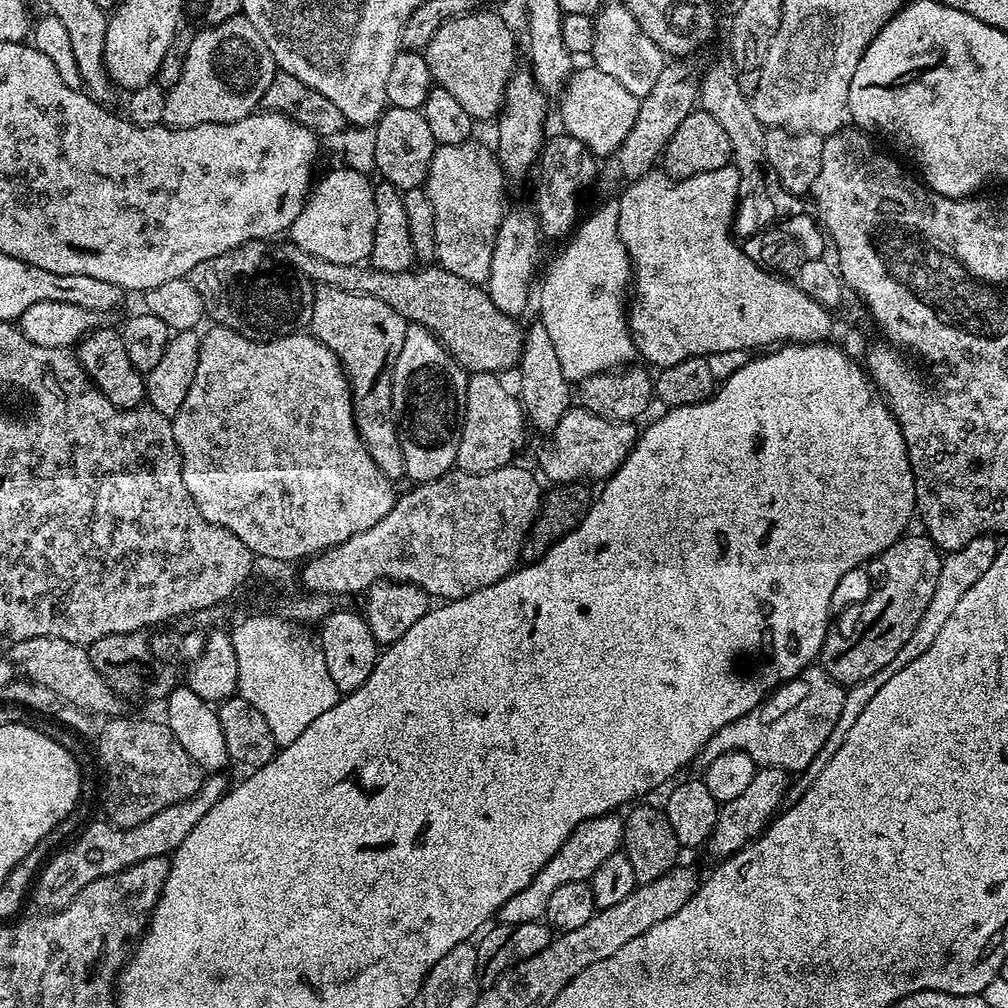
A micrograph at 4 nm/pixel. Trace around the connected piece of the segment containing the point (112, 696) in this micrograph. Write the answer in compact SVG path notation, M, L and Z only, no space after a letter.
M26 638L17 640L6 656L27 679L34 683L48 686L66 703L70 703L83 711L90 712L97 718L116 718L124 708L121 697L102 678L102 674L90 662L85 645L71 644L62 638Z

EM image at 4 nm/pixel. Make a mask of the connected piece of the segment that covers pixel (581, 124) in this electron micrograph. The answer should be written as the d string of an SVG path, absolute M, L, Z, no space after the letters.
M589 66L573 71L563 89L560 100L560 120L564 123L563 131L569 136L578 138L593 157L611 157L622 146L626 134L634 126L640 109L640 100L618 78L610 78L610 74L602 74L602 70Z

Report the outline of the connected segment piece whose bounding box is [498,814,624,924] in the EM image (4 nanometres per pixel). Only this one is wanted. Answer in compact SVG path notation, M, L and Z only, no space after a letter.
M609 814L583 820L570 834L570 838L562 842L558 854L554 854L554 858L550 858L550 862L546 862L546 866L538 870L530 886L526 886L526 890L518 890L514 898L510 898L503 904L498 913L499 923L517 924L540 920L546 910L546 902L550 902L558 886L566 886L566 882L578 882L579 880L591 881L594 870L598 870L598 866L602 866L602 862L606 862L610 854L621 851L623 843L624 821L619 815Z

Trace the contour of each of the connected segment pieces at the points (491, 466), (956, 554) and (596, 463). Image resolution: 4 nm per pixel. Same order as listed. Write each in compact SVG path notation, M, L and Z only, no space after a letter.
M473 372L468 378L464 425L458 442L456 468L462 472L489 472L509 467L516 451L524 444L526 417L523 407L512 392L494 372Z
M989 534L966 542L966 546L947 553L941 559L938 586L934 586L934 595L930 597L930 606L926 606L922 618L918 618L918 626L914 626L914 634L910 634L910 638L906 638L906 646L902 646L902 650L898 650L898 654L894 654L888 667L878 670L878 674L874 674L862 682L851 685L845 691L842 714L838 714L838 722L834 725L834 730L830 730L830 738L826 738L826 746L822 746L822 750L818 750L818 754L814 754L814 762L810 762L810 766L806 766L804 771L791 781L786 793L789 801L800 800L804 791L814 782L814 778L818 778L818 774L822 774L822 770L826 770L826 762L830 762L830 758L834 758L834 754L838 754L838 746L842 746L842 742L846 742L846 734L850 734L850 726L854 726L854 722L858 722L858 714L862 714L862 710L866 710L866 702L870 702L870 698L874 698L874 694L878 694L878 690L882 690L882 686L886 686L886 682L890 682L892 673L902 670L902 666L910 666L910 662L914 662L914 658L918 658L922 654L926 654L926 650L930 650L934 638L938 638L938 634L942 631L942 625L950 619L950 613L958 607L958 601L962 599L962 594L966 594L966 590L970 590L970 586L974 586L974 582L978 582L978 578L982 578L982 574L986 574L986 570L990 570L997 551L997 537Z
M573 406L558 422L551 433L548 445L540 452L540 468L544 471L543 479L548 482L570 484L573 482L603 482L613 476L626 462L630 450L636 445L638 428L635 423L619 424L606 418L598 418L598 414L590 414L590 410Z

